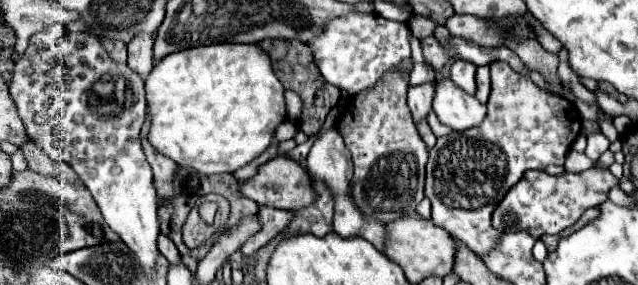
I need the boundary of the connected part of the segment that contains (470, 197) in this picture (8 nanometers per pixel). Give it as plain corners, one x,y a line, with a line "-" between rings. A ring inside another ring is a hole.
505,61
491,63
491,95
487,101
487,117
481,125
451,135
439,137
437,145
429,151
425,197
431,201
431,221
443,227
453,237
463,241
475,255
485,257
497,247
503,231
493,229
493,209
503,201
505,193
525,175
529,169
545,169
547,165
563,165
573,141
581,133
581,115
575,105
559,95
539,89
531,79
515,73

